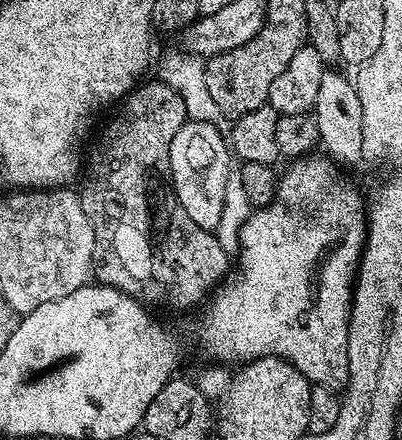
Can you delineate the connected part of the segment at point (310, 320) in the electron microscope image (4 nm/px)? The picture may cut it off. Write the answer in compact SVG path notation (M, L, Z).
M309 154L307 156L302 156L291 161L292 164L288 168L288 173L281 175L279 177L277 186L276 186L276 196L270 201L266 206L262 206L261 208L257 208L255 210L249 211L248 217L246 218L246 222L242 226L242 230L240 231L240 246L238 249L238 257L240 256L240 265L235 265L234 270L229 271L228 275L224 277L223 280L220 281L219 284L216 285L214 291L211 293L210 299L207 301L206 307L203 309L204 317L200 320L200 344L204 347L204 352L216 362L229 362L228 360L236 359L240 361L236 362L247 362L249 360L257 360L258 358L262 358L263 356L277 356L278 358L282 358L283 360L288 360L295 366L296 369L308 380L312 381L313 385L324 385L333 390L340 390L347 385L348 382L348 319L350 318L350 314L352 313L352 289L356 282L356 270L360 266L360 255L364 252L364 244L368 239L368 227L369 221L366 219L366 200L364 204L364 196L359 192L358 189L355 188L354 185L351 184L350 181L347 180L346 177L343 176L341 169L337 167L335 163L327 155L319 154L320 156L316 156L317 154Z

